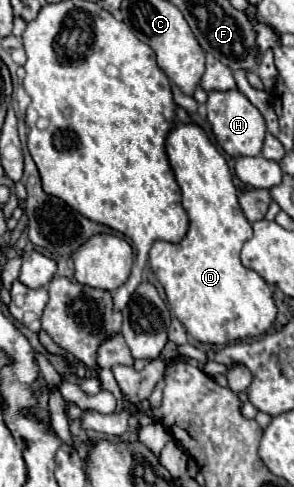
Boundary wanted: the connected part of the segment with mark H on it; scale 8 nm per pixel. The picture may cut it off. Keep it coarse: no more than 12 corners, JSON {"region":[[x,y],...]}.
{"region":[[238,92],[208,94],[208,122],[230,156],[258,156],[266,122]]}

